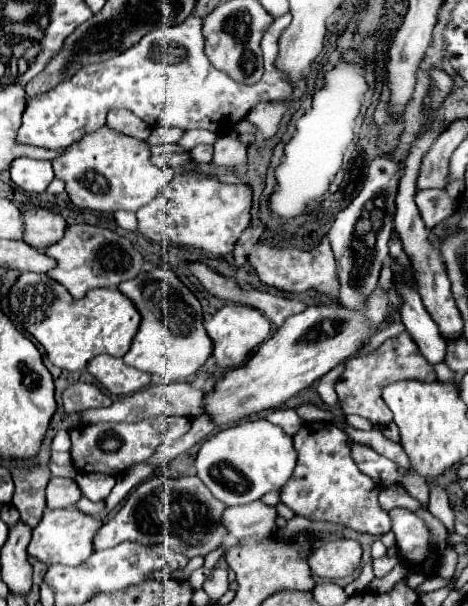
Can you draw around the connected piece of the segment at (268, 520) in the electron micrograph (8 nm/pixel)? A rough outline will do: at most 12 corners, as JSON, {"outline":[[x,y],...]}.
{"outline":[[260,500],[226,506],[222,526],[230,536],[268,536],[276,510]]}

